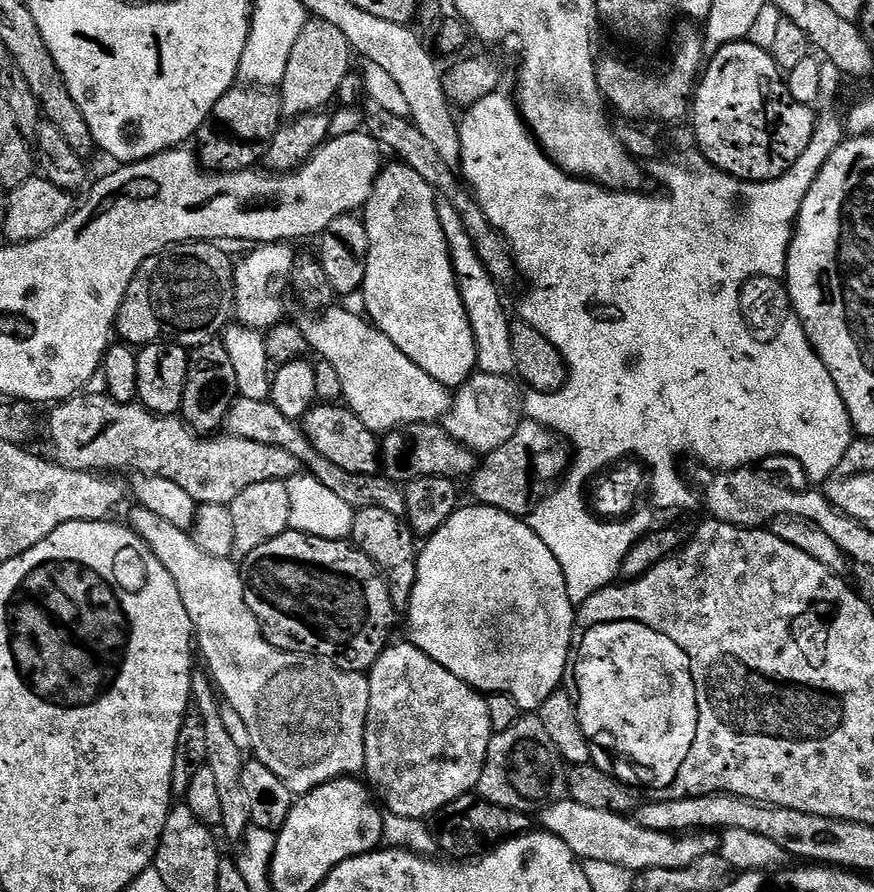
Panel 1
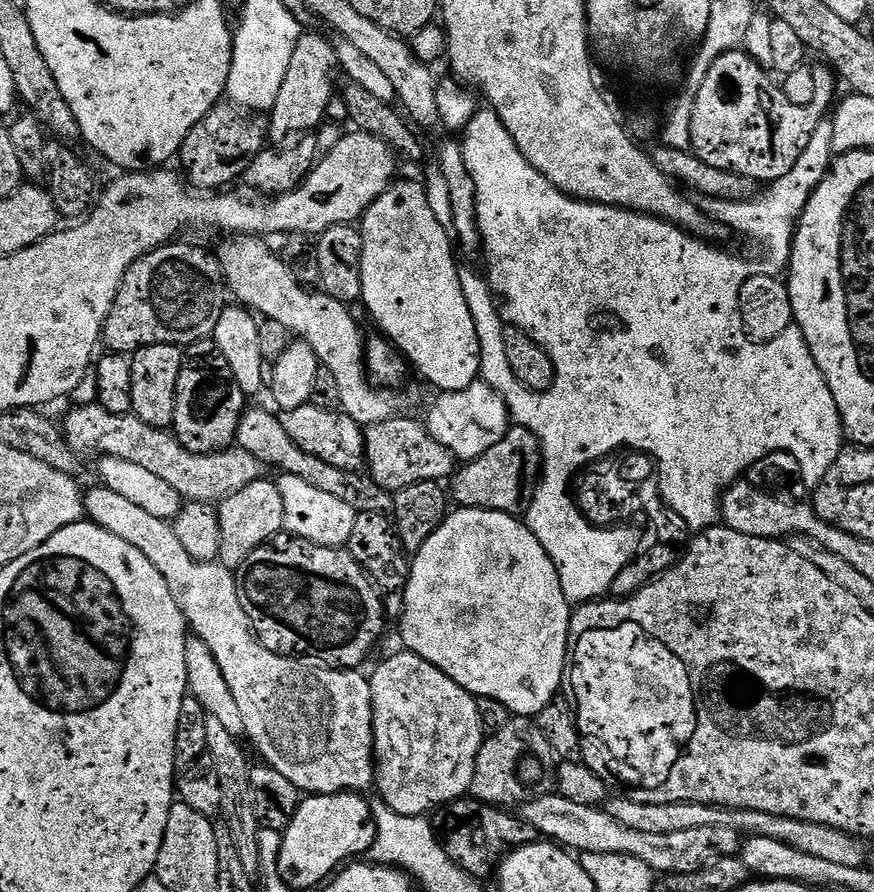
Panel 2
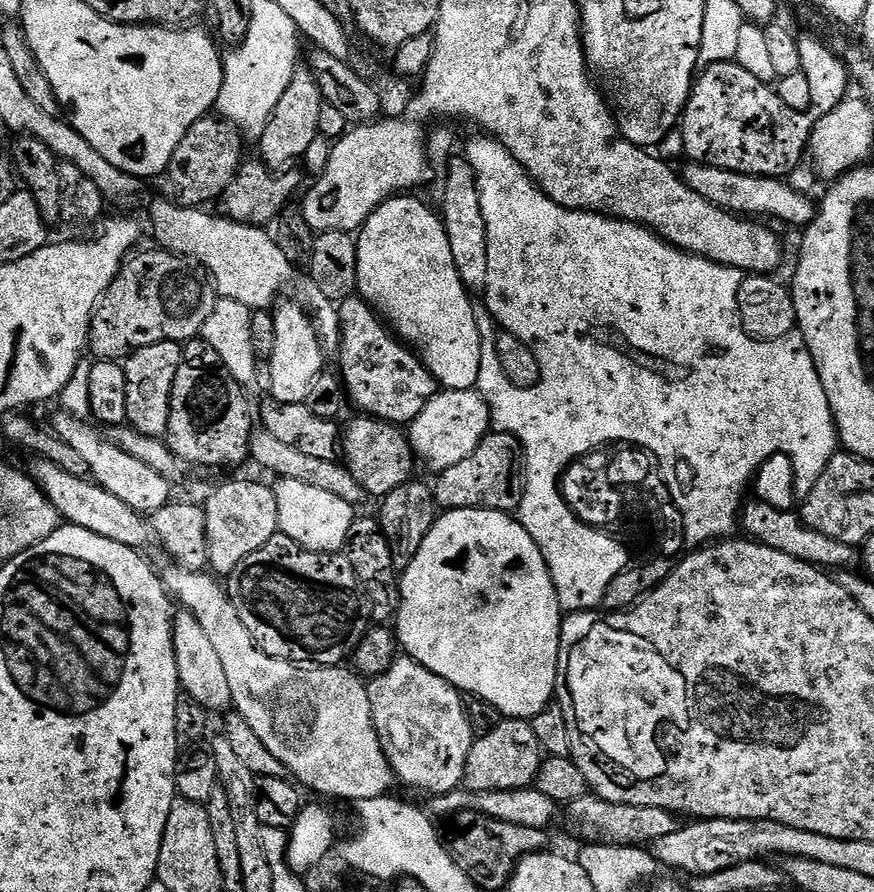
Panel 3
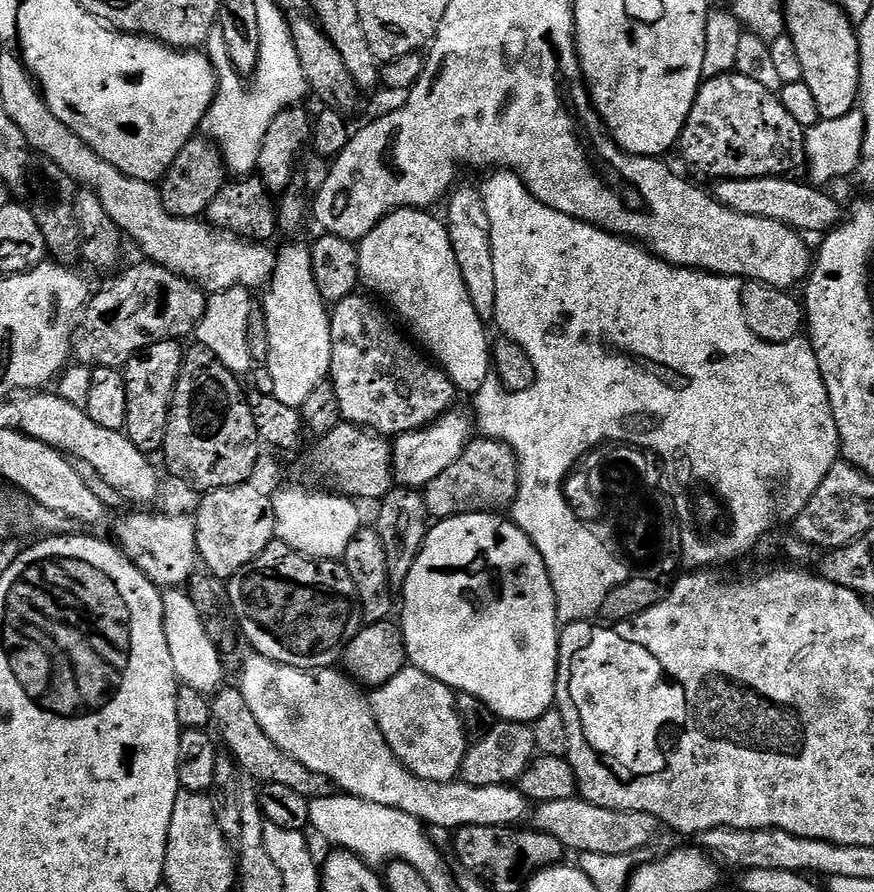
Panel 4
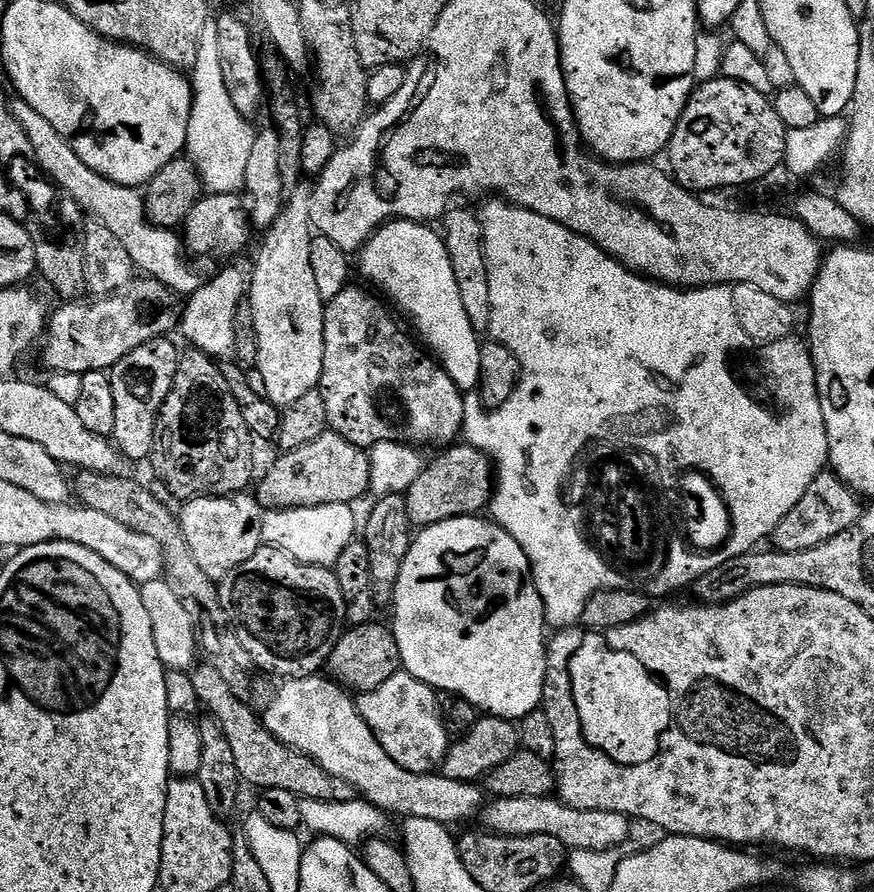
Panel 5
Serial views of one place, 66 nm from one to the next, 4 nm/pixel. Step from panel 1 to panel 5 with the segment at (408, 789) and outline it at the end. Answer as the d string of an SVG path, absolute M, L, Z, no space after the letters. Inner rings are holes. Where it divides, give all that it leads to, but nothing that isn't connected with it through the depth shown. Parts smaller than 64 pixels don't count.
M396 672L388 682L373 692L361 695L358 707L362 718L378 738L378 742L402 766L411 772L432 774L443 765L450 747L448 729L444 727L442 708L437 693L409 672Z

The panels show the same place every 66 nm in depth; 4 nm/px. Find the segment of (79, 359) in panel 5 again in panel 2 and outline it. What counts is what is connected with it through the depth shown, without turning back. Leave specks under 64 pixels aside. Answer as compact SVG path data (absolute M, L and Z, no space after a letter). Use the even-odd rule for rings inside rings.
M169 242L163 248L146 253L134 261L128 273L124 275L114 306L110 310L107 322L104 323L102 344L109 353L131 354L139 348L155 344L187 346L211 337L212 331L218 326L218 318L222 318L226 307L224 271L213 253L211 256L192 244L180 243Z

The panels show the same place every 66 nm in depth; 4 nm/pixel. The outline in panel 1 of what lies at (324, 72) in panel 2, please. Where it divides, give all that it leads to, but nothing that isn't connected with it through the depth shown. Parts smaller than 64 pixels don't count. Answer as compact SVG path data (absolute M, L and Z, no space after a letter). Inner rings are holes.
M305 19L302 34L298 34L298 42L294 42L294 50L290 53L285 77L278 85L283 115L295 118L327 109L327 104L335 98L336 91L343 86L344 79L352 68L352 60L354 61L354 53L342 30L330 26L330 22L325 20Z

